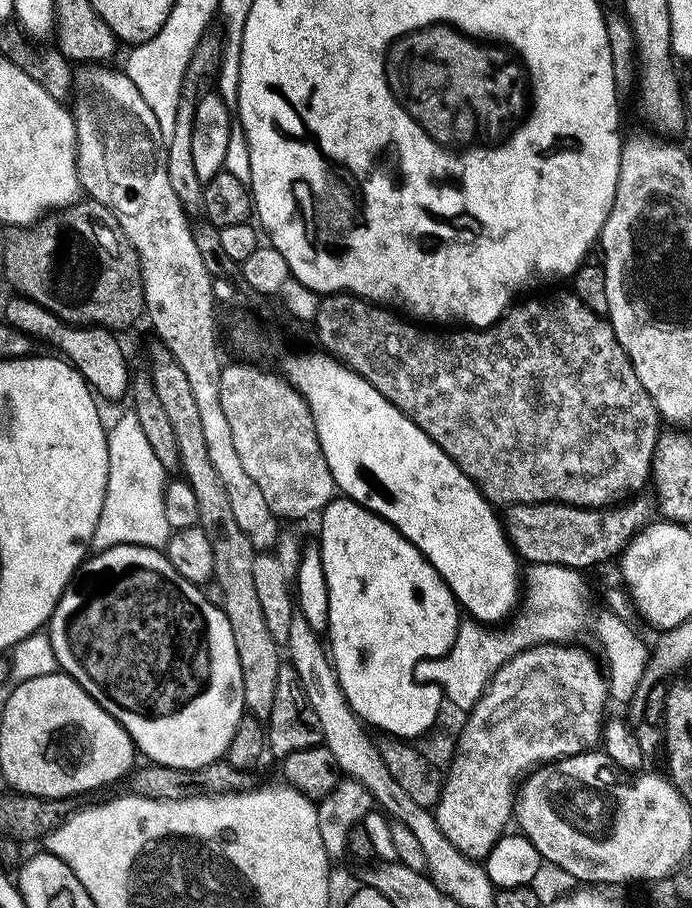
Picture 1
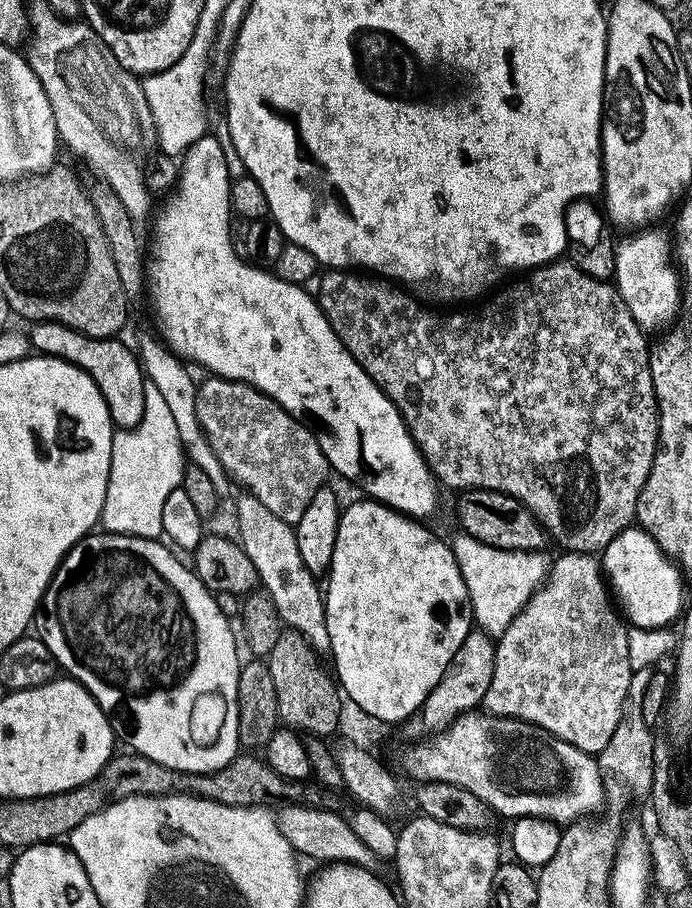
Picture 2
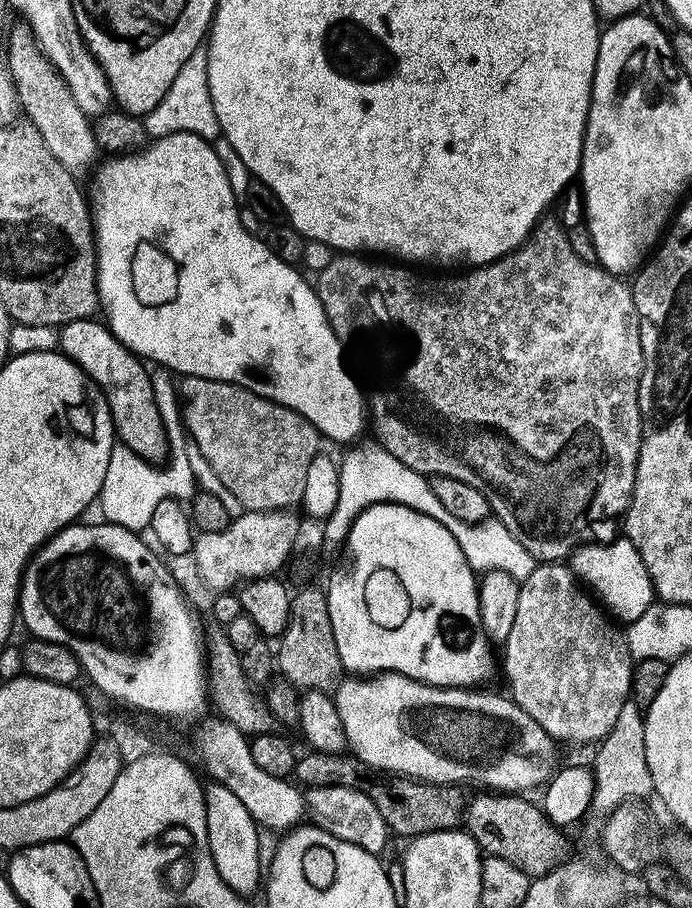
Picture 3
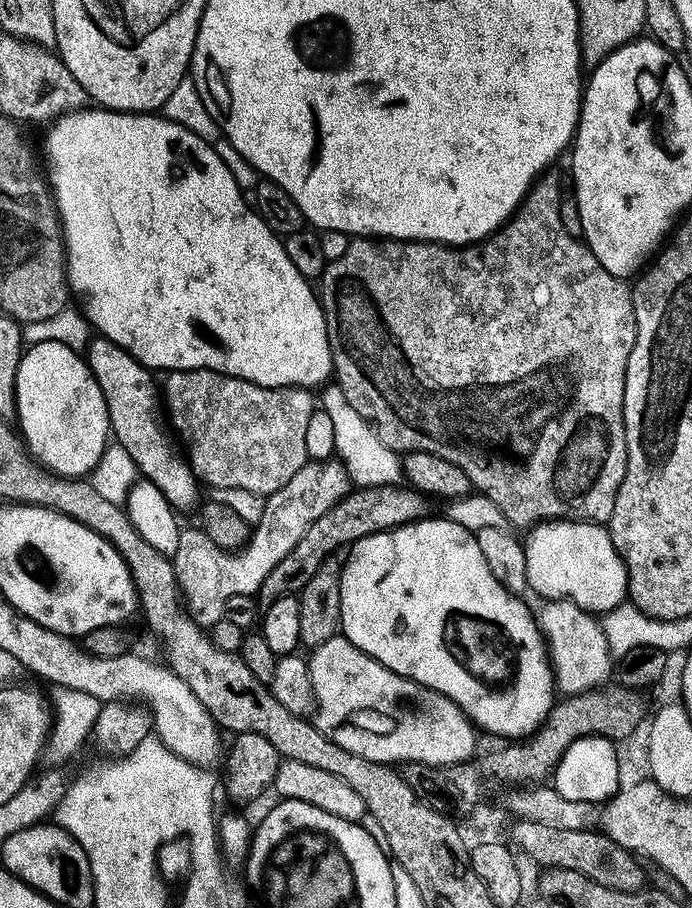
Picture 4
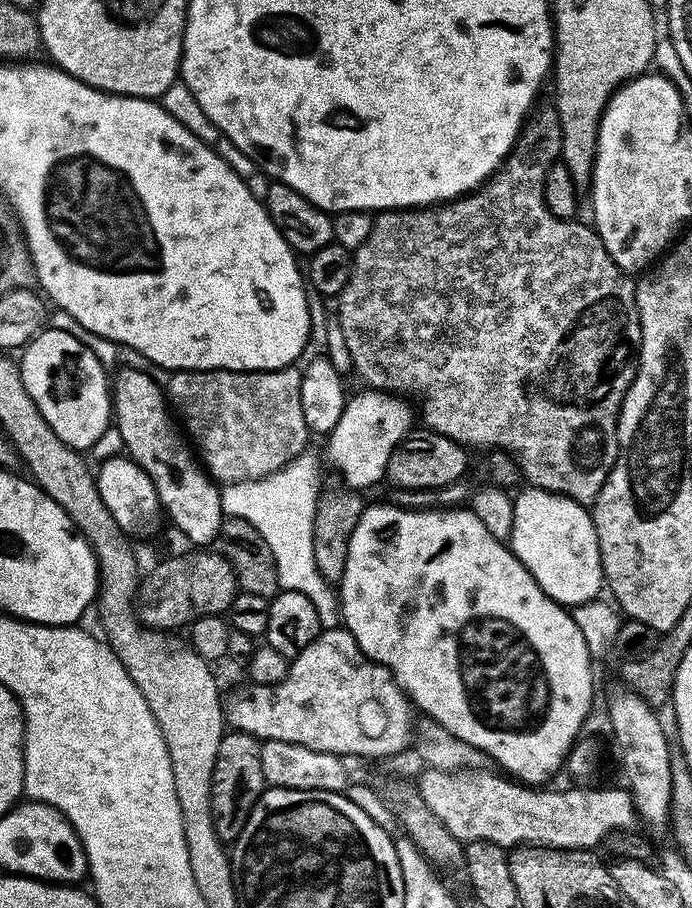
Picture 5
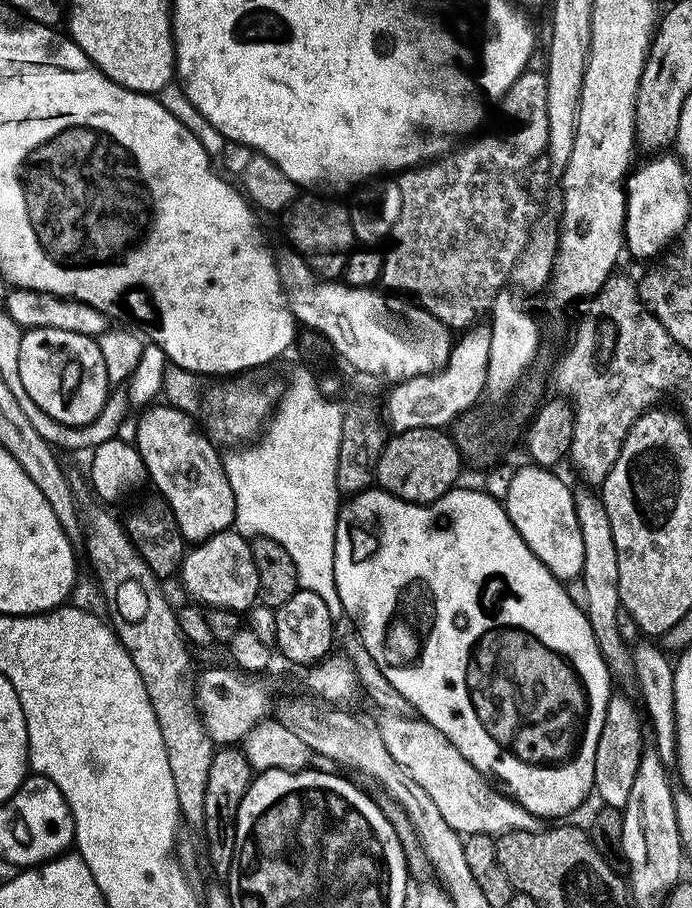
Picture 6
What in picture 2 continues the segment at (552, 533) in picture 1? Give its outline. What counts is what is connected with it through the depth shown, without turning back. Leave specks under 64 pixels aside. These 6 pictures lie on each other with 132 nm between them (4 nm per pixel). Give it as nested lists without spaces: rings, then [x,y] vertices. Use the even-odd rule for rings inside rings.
[[[470,488],[459,493],[456,516],[460,519],[463,535],[474,538],[486,546],[515,552],[531,552],[543,549],[546,541],[544,527],[534,518],[534,514],[518,498],[505,492],[489,488]]]

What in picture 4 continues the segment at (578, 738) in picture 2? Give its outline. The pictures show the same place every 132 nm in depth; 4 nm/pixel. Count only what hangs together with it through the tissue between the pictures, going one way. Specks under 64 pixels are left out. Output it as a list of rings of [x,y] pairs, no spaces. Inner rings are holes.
[[[544,600],[541,605],[534,615],[552,665],[555,687],[559,691],[561,688],[563,695],[569,697],[607,685],[614,672],[614,659],[601,621],[568,600]]]

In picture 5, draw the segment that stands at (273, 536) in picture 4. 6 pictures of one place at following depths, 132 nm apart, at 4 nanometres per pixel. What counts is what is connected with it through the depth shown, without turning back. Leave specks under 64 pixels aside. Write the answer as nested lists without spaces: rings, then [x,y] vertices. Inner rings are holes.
[[[365,389],[364,393],[356,394],[354,393],[347,399],[347,402],[345,404],[345,408],[342,412],[342,416],[340,416],[340,420],[338,420],[335,428],[328,434],[327,440],[328,446],[326,448],[326,452],[328,454],[328,458],[331,462],[331,464],[337,468],[337,470],[342,474],[344,480],[343,483],[353,489],[353,490],[365,490],[364,488],[368,488],[376,483],[378,483],[380,480],[381,482],[385,479],[386,471],[388,467],[389,458],[392,457],[393,450],[396,449],[396,445],[398,445],[401,440],[405,439],[409,432],[412,430],[410,429],[412,426],[412,412],[414,416],[414,410],[408,406],[407,402],[402,400],[403,398],[401,395],[395,394],[395,393],[386,393],[379,389]]]

